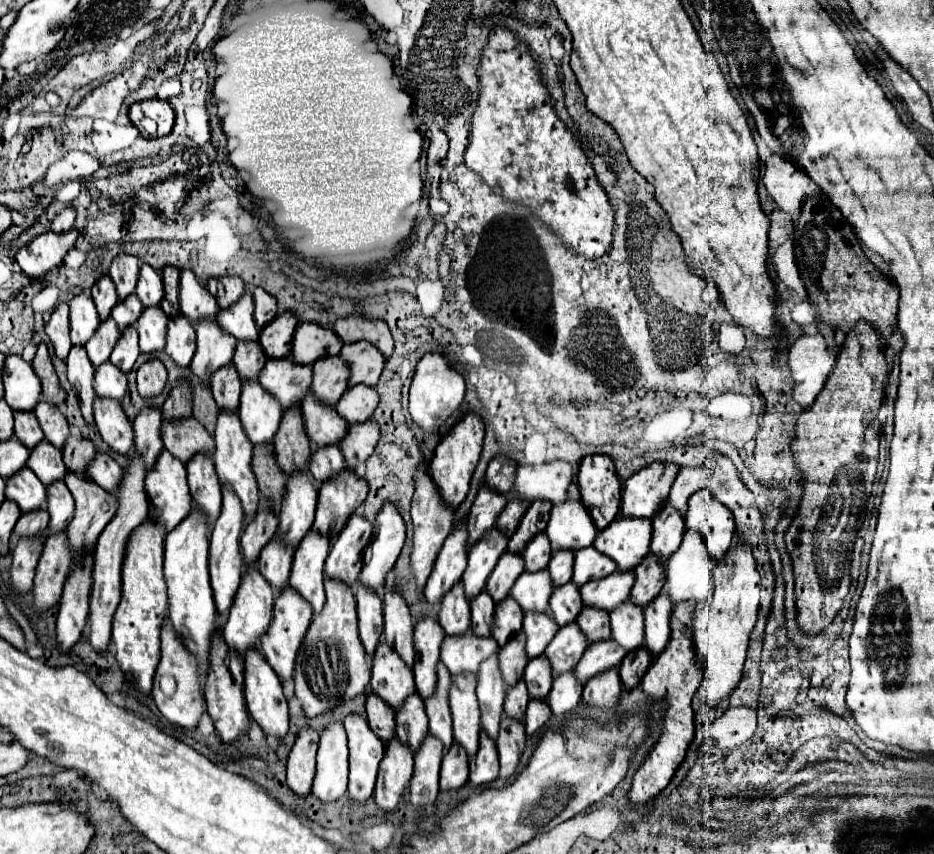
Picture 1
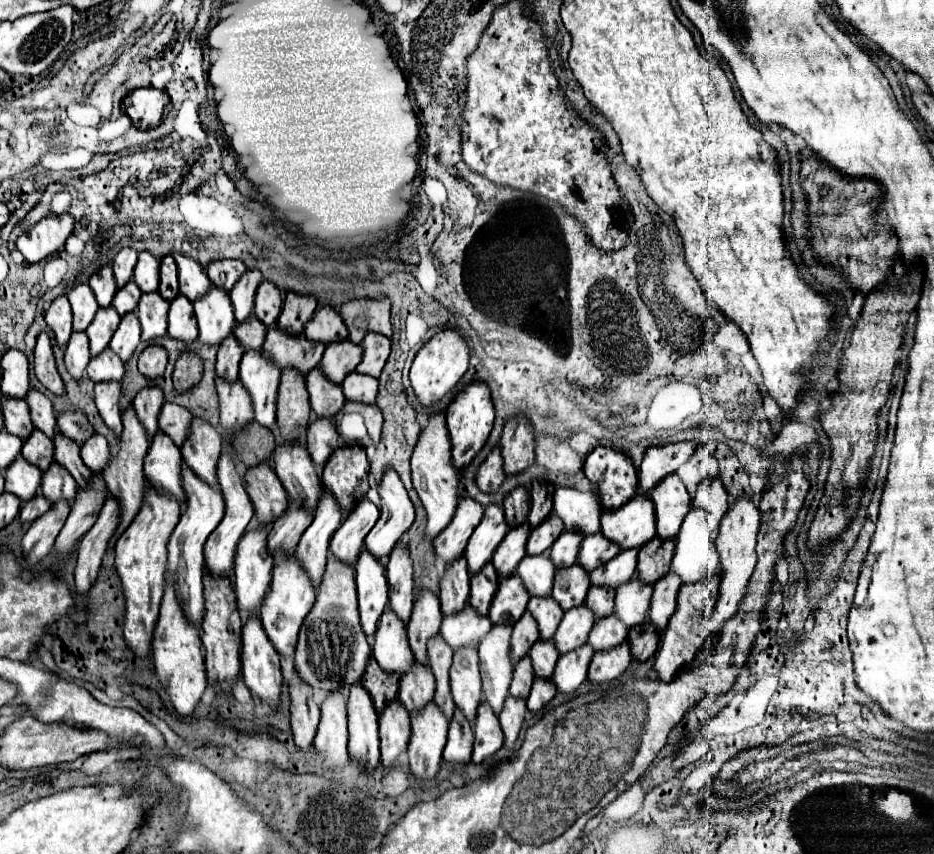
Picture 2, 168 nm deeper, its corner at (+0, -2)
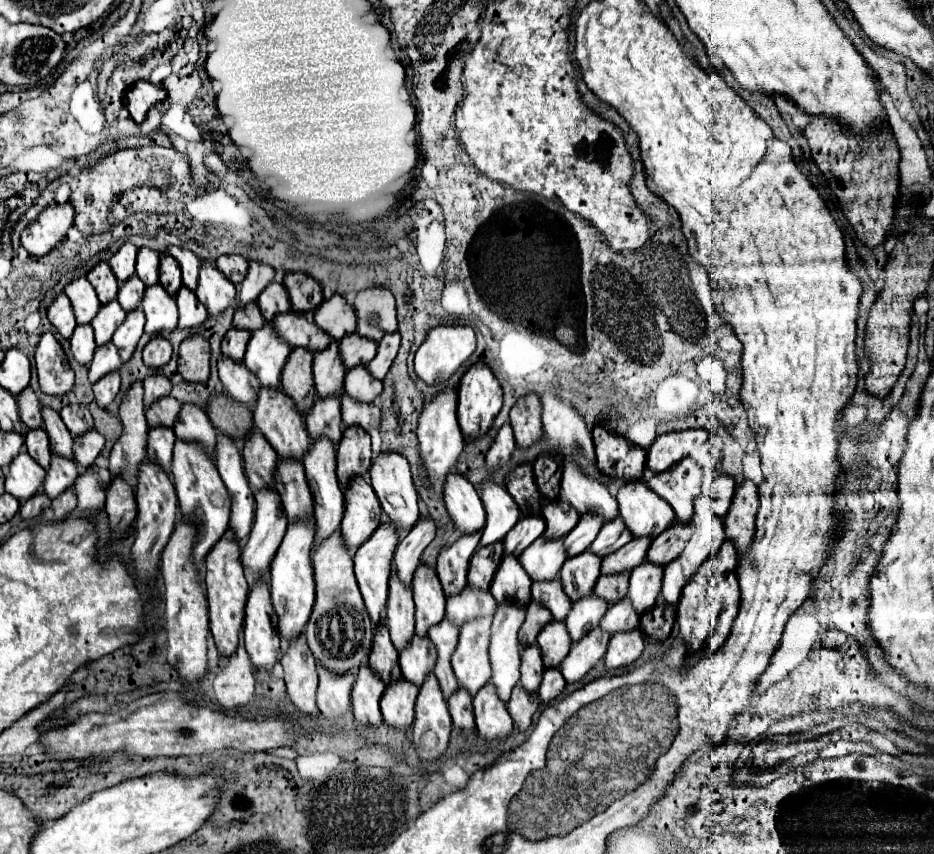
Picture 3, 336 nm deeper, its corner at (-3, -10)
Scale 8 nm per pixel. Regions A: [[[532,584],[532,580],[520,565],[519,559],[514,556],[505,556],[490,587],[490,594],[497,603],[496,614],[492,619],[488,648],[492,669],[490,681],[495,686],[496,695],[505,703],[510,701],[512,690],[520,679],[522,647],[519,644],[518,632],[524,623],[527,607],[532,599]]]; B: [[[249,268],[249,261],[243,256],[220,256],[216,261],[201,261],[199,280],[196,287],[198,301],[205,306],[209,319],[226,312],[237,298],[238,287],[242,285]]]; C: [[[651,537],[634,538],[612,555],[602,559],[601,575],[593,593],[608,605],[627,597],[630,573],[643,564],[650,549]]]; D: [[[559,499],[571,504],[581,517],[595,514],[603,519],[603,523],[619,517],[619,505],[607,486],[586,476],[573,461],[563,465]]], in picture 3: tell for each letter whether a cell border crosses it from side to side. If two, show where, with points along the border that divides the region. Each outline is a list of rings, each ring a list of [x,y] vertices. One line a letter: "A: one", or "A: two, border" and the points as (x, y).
A: two, border (497, 605), (502, 602), (511, 601), (526, 607)
B: two, border (215, 261), (214, 265), (217, 269), (237, 288)
C: two, border (629, 573), (624, 571), (601, 575)
D: one

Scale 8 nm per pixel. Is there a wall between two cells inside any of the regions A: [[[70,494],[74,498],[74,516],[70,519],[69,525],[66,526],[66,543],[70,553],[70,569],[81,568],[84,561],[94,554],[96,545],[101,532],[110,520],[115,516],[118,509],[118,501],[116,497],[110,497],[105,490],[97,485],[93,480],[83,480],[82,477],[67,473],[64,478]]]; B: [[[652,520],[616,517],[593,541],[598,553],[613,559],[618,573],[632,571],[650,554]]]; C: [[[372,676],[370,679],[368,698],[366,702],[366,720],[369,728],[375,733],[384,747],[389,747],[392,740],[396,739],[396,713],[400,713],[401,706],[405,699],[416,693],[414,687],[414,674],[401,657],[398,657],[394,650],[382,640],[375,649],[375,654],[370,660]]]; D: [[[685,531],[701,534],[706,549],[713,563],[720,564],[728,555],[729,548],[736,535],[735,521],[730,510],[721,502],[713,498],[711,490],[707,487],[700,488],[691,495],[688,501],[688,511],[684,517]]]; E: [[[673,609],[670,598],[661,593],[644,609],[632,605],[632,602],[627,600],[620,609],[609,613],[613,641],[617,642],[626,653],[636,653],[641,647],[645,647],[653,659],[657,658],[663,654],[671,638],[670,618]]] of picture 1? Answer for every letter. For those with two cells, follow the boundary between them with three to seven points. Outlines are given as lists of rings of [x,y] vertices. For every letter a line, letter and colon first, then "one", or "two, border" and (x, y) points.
A: one
B: one
C: two, border (369, 691), (378, 696), (395, 713)
D: one
E: two, border (643, 609), (643, 628), (644, 646)

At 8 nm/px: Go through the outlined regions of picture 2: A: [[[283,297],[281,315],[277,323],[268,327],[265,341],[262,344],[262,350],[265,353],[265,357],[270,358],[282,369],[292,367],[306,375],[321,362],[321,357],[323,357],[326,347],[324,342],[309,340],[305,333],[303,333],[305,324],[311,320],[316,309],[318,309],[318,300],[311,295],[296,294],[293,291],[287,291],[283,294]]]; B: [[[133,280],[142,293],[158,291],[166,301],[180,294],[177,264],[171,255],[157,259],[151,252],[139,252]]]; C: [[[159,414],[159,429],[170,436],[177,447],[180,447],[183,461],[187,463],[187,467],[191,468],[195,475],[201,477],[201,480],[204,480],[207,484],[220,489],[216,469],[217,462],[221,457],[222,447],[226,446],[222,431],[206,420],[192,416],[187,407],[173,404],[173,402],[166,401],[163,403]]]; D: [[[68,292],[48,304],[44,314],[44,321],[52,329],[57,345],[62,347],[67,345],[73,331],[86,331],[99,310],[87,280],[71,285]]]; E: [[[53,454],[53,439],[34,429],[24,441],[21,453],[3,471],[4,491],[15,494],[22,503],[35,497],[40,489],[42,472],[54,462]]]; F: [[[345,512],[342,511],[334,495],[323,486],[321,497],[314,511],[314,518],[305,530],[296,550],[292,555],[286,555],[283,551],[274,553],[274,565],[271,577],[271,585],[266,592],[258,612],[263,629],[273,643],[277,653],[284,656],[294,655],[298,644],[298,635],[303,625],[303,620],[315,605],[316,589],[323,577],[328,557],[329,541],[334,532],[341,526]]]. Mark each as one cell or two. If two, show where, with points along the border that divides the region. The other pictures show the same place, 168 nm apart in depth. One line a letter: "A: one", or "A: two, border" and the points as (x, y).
A: two, border (275, 323), (290, 333), (302, 333)
B: two, border (160, 259), (159, 275), (158, 290)
C: two, border (193, 416), (190, 420), (188, 434), (180, 447)
D: two, border (66, 295), (71, 308), (71, 327), (74, 330)
E: two, border (19, 453), (31, 462), (42, 471)
F: two, border (294, 552), (310, 582), (316, 588)

